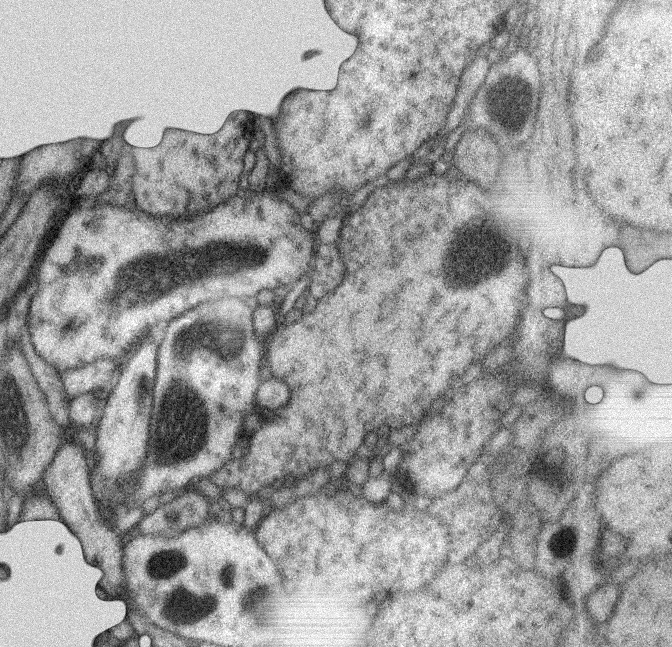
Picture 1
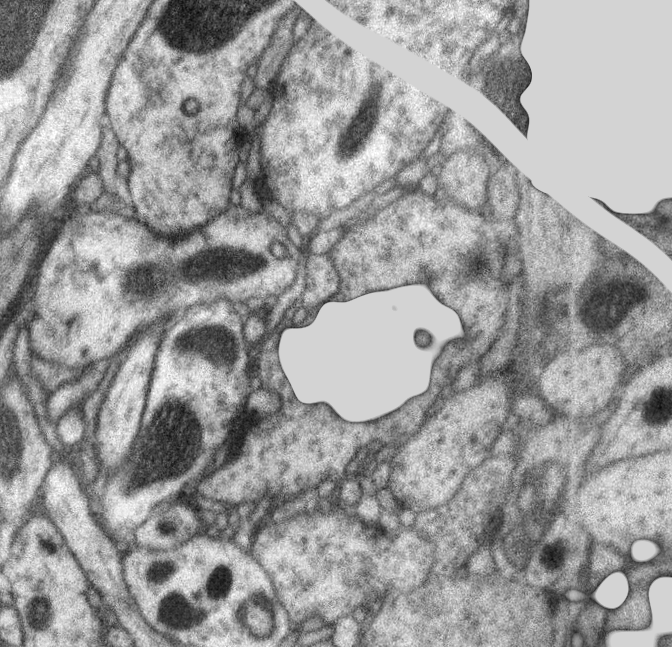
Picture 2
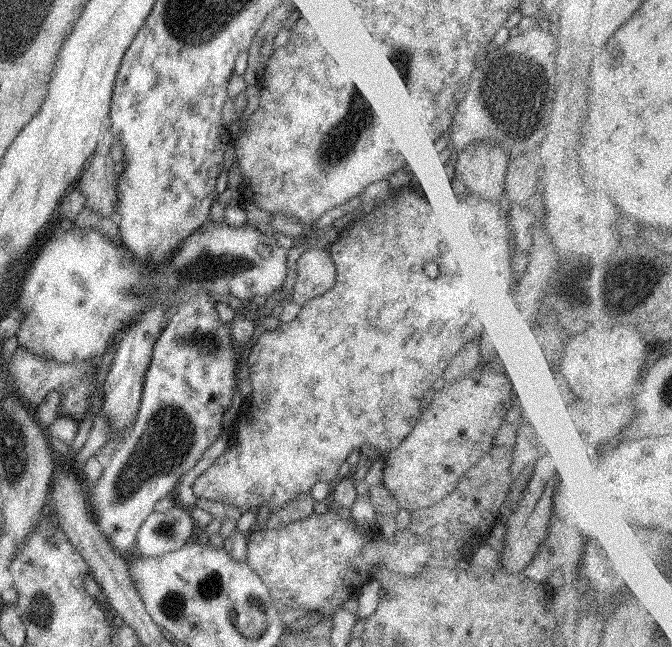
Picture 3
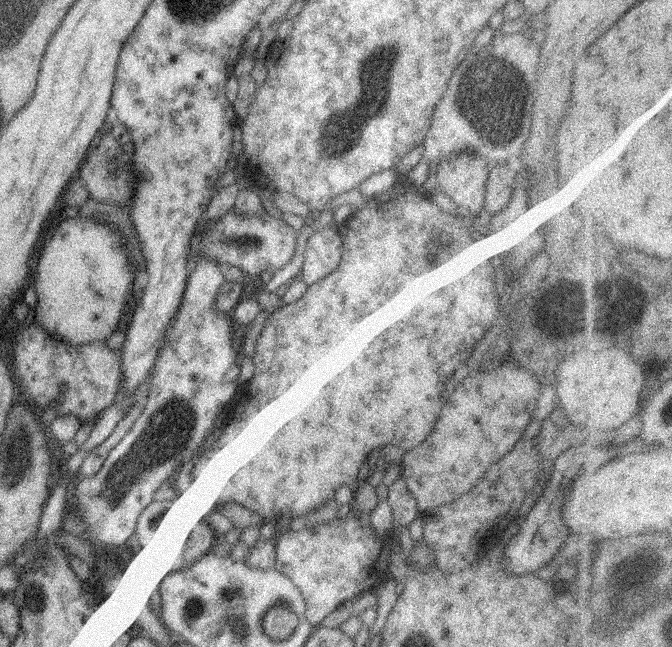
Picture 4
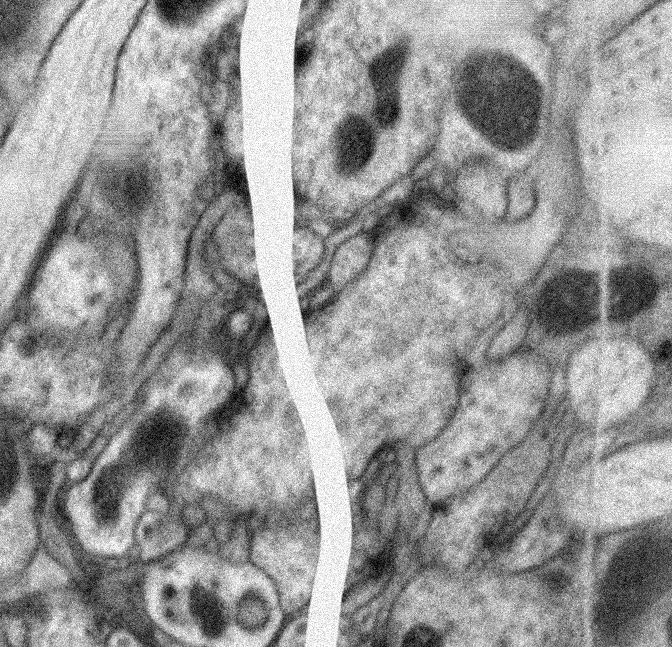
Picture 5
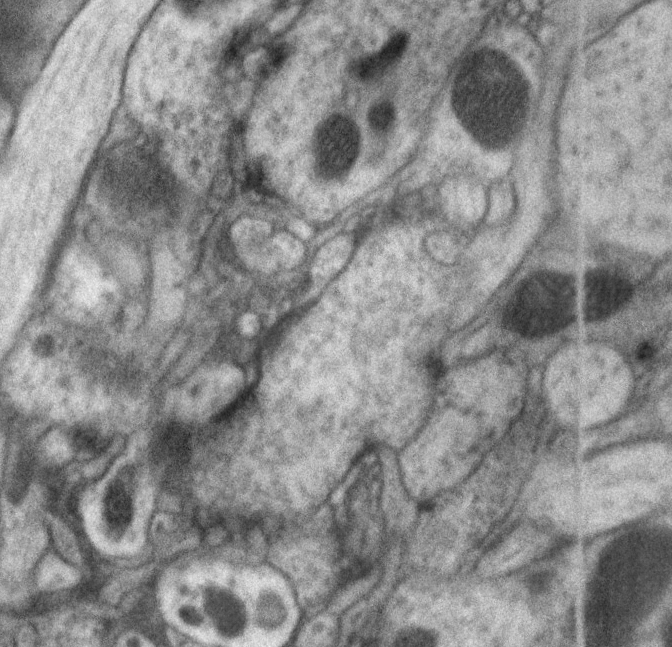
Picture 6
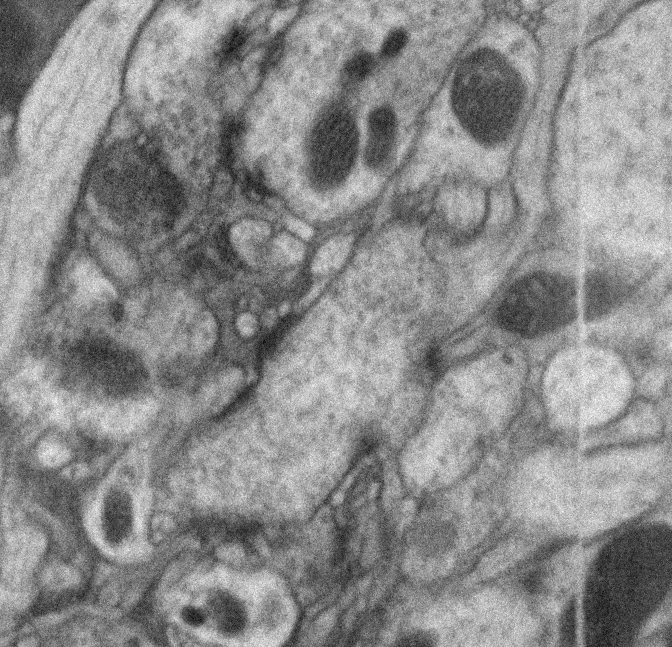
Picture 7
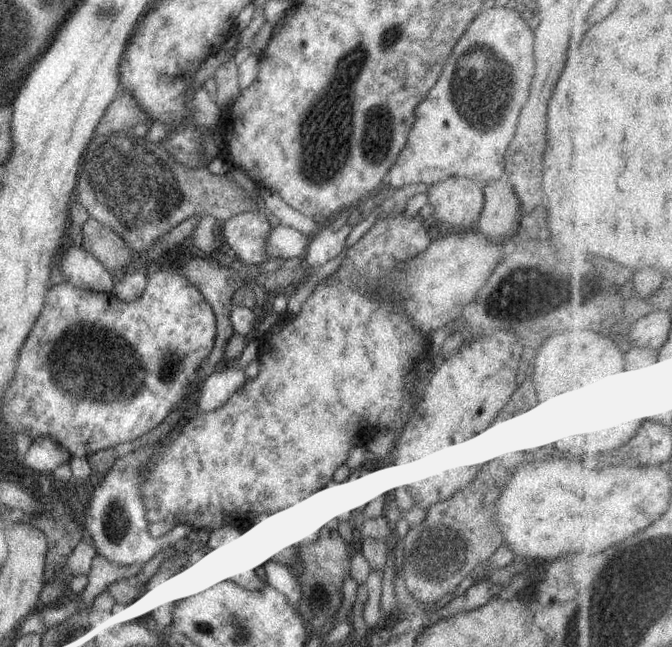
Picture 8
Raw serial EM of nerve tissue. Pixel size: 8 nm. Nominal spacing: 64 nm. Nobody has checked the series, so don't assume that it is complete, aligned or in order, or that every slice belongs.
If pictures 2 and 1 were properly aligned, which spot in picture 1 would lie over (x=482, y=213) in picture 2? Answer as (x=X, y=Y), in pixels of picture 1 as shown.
(x=491, y=201)

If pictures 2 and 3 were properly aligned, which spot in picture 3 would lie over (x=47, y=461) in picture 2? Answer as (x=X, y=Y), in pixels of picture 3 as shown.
(x=50, y=453)

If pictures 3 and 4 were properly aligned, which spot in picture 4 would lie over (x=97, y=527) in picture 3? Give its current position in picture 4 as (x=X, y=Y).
(x=92, y=518)

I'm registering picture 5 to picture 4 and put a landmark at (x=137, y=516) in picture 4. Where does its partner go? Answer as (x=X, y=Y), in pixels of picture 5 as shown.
(x=133, y=525)

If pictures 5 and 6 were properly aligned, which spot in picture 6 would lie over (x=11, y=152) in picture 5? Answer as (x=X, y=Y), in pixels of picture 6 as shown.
(x=15, y=152)

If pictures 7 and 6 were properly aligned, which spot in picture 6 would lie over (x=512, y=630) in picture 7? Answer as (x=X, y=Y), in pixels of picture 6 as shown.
(x=512, y=630)

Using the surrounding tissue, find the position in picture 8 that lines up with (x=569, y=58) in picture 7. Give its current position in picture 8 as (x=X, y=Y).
(x=564, y=47)

